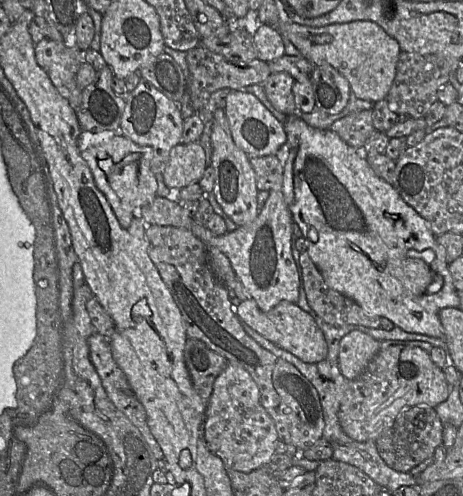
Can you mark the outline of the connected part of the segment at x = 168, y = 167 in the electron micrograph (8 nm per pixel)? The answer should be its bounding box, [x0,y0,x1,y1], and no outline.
[163,142,205,189]

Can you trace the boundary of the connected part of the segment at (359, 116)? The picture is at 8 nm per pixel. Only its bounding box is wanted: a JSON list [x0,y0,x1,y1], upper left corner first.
[329,110,376,154]

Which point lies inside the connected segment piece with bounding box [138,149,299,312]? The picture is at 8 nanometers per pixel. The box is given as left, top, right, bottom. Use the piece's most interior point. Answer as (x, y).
(260, 253)

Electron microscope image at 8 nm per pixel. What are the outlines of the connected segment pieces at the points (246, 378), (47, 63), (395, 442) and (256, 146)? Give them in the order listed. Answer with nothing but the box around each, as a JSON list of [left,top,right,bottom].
[[204,362,278,473],[35,39,84,88],[376,405,444,472],[224,90,286,157]]

